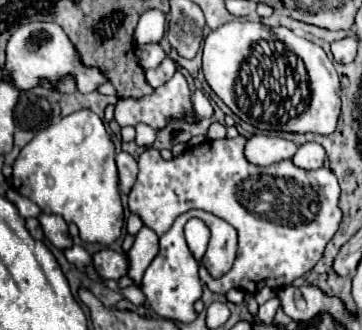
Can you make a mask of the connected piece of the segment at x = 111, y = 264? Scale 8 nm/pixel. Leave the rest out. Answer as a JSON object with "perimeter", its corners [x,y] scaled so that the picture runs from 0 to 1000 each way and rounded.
{"perimeter":[[[279,758],[257,770],[257,806],[279,842],[296,848],[329,848],[334,836],[351,830],[351,776],[312,764],[312,758]]]}

